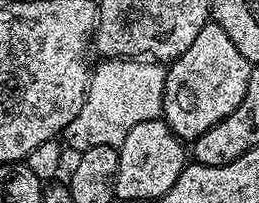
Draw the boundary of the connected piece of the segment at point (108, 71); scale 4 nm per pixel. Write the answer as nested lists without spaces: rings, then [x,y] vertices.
[[[102,59],[90,72],[90,84],[84,97],[84,105],[80,105],[80,113],[70,119],[64,132],[64,143],[67,148],[75,147],[81,153],[96,145],[121,147],[124,137],[132,133],[132,125],[140,125],[143,121],[162,118],[164,105],[164,81],[166,67],[161,62],[148,59]]]

